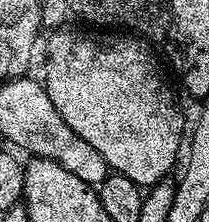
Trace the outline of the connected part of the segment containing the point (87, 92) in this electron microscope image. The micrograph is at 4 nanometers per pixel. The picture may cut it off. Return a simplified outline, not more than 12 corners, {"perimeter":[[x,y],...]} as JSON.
{"perimeter":[[127,32],[48,40],[53,108],[150,188],[185,142],[156,51]]}

